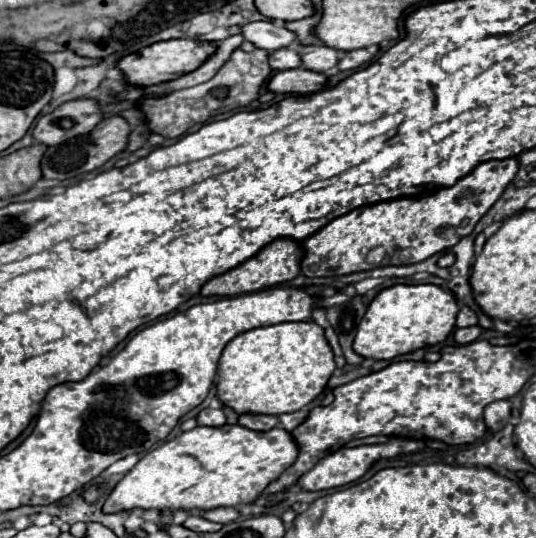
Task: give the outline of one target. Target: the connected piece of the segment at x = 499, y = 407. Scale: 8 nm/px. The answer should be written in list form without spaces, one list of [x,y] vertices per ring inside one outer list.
[[[496,400],[496,402],[488,404],[486,410],[484,410],[486,426],[488,426],[492,432],[498,432],[498,430],[504,428],[504,424],[508,422],[510,412],[512,412],[512,402],[510,402],[510,400]]]

